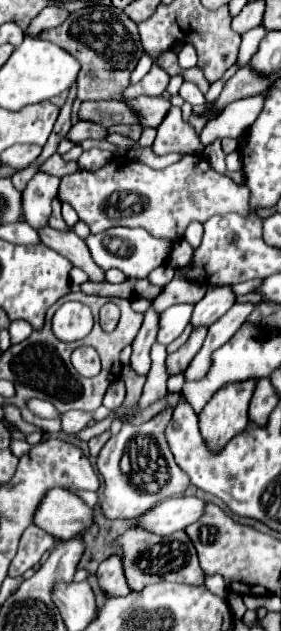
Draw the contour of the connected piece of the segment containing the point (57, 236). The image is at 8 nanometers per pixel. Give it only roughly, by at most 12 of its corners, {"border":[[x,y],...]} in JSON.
{"border":[[39,231],[43,245],[55,249],[89,275],[103,283],[105,271],[91,259],[81,237],[73,231]]}

